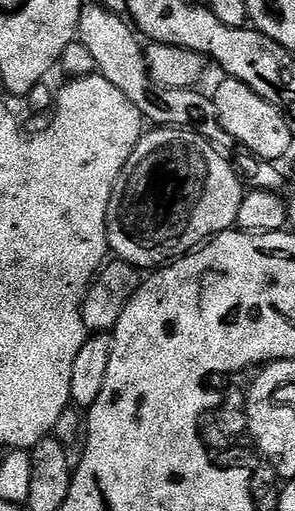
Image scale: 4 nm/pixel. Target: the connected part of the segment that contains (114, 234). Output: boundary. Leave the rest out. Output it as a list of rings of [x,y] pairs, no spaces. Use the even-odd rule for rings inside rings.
[[[161,126],[155,127],[150,131],[143,135],[142,141],[136,146],[136,150],[132,150],[132,158],[128,158],[128,162],[124,166],[124,170],[114,187],[114,193],[108,206],[108,218],[106,219],[106,242],[109,251],[117,259],[123,260],[125,264],[133,264],[139,270],[157,269],[167,262],[173,262],[178,257],[186,255],[187,252],[195,251],[199,246],[205,244],[206,241],[214,239],[222,232],[231,231],[237,225],[238,215],[240,214],[240,202],[244,195],[244,185],[238,173],[235,172],[233,164],[224,159],[200,134],[188,132],[184,128],[163,128]]]

